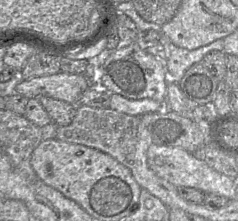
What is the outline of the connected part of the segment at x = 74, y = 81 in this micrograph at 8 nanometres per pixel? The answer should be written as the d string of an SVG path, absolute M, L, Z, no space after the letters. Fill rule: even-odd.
M57 74L19 80L16 93L27 99L40 96L51 97L67 103L78 105L82 93L90 86L85 74Z

